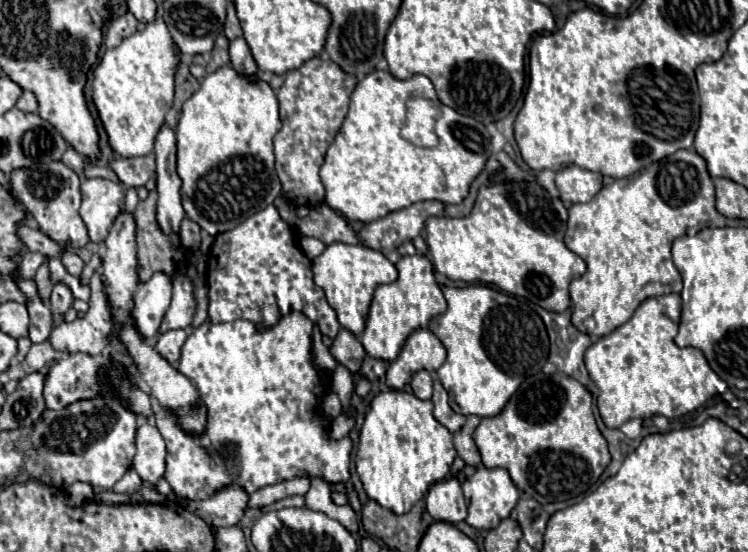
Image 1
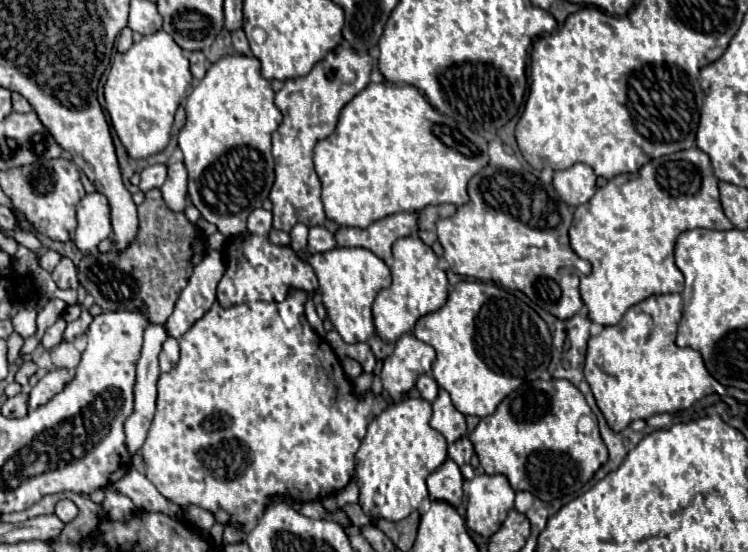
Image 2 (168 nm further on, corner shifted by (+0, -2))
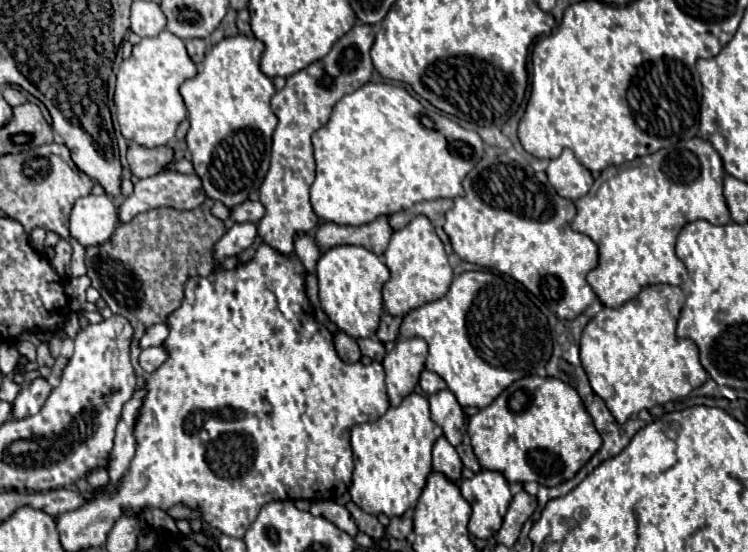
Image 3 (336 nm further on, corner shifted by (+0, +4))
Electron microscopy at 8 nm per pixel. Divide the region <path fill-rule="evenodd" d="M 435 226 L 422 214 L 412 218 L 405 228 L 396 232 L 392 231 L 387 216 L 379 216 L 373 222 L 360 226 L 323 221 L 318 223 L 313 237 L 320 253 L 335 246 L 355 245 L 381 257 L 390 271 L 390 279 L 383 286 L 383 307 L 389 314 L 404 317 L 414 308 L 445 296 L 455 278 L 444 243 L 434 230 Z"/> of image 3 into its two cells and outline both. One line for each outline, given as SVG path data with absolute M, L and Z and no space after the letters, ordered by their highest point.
M420 214L389 238L382 257L390 271L390 279L383 286L383 307L389 314L404 317L414 308L442 298L450 289L455 276L435 226L427 216Z
M379 216L373 222L360 226L338 225L323 221L318 223L313 237L320 253L335 246L355 245L362 246L382 258L392 233L388 217Z

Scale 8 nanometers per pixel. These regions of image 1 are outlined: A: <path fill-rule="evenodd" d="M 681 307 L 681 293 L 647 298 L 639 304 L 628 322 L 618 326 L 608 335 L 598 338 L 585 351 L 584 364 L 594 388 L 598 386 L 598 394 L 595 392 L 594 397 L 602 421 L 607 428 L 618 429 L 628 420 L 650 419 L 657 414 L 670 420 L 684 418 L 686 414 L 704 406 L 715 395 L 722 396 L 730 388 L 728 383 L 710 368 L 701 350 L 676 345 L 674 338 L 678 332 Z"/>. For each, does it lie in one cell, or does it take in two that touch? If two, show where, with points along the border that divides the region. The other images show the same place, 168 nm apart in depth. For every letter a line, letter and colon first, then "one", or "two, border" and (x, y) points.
A: one

